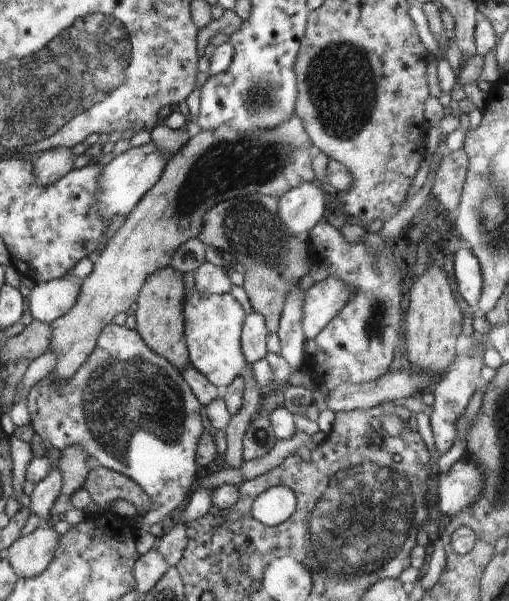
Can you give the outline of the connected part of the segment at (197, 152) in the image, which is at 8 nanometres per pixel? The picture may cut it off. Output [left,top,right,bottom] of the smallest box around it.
[50,114,317,382]

